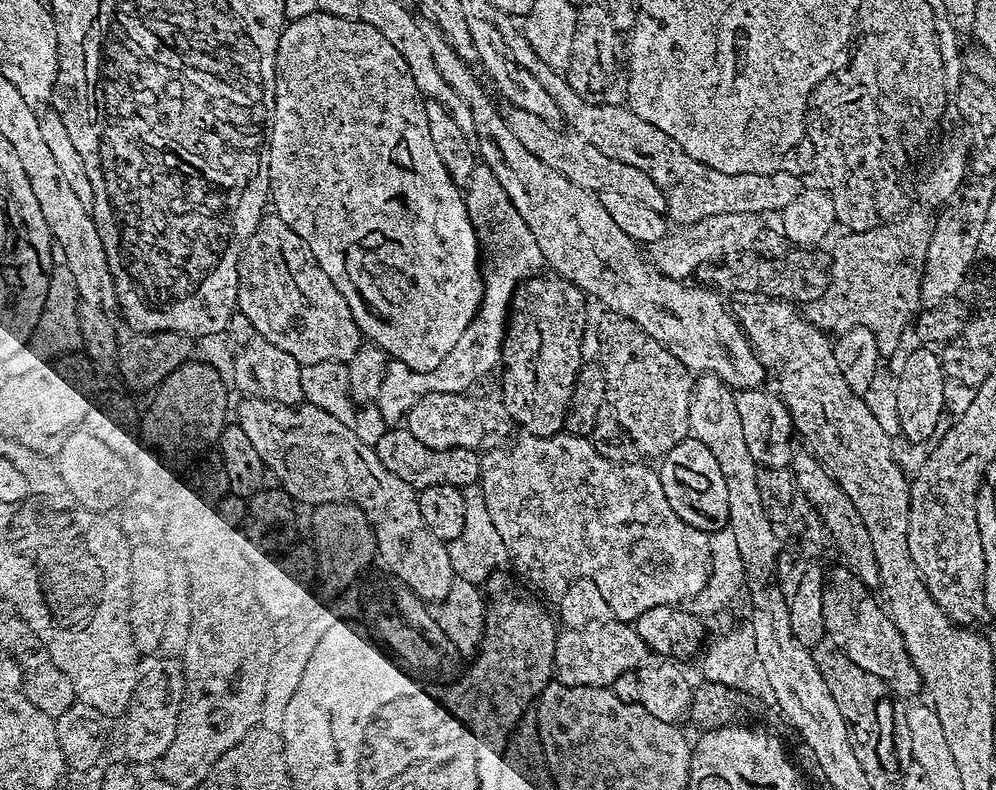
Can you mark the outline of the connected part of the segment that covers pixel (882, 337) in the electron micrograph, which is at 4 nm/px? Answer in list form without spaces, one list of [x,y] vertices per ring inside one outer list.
[[[916,220],[913,224],[900,223],[904,222],[885,222],[880,227],[865,232],[844,234],[837,242],[836,249],[831,249],[830,252],[828,289],[826,294],[822,294],[824,302],[820,304],[818,310],[806,312],[808,321],[825,334],[839,334],[845,328],[857,326],[872,329],[876,341],[880,344],[880,355],[884,358],[888,358],[888,355],[899,346],[900,339],[904,336],[904,327],[907,324],[909,327],[914,313],[920,306],[920,280],[923,278],[928,240],[932,236],[929,221],[928,224],[924,220]]]

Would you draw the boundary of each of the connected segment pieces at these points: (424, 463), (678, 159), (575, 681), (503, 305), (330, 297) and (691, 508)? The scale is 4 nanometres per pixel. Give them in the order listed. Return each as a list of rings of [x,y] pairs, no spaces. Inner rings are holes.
[[[404,426],[389,427],[374,447],[378,462],[382,462],[394,478],[402,478],[402,482],[417,490],[430,486],[454,486],[463,490],[480,482],[481,453],[474,448],[434,450],[430,446],[422,446],[422,442],[418,442],[418,438],[414,438],[414,434],[410,434]]]
[[[501,15],[496,20],[496,25],[506,42],[508,53],[514,58],[514,62],[518,62],[518,66],[530,70],[530,74],[534,74],[534,78],[538,78],[538,82],[542,82],[546,94],[550,94],[550,98],[554,98],[554,102],[560,107],[563,123],[571,129],[575,136],[590,142],[590,146],[594,146],[594,150],[606,154],[606,158],[626,162],[626,166],[638,166],[638,170],[642,170],[650,177],[657,192],[662,197],[663,207],[665,209],[668,207],[666,216],[669,221],[677,220],[675,223],[683,226],[694,220],[709,217],[712,214],[726,214],[728,211],[766,214],[775,206],[776,200],[787,202],[798,198],[798,194],[804,191],[805,181],[801,177],[783,170],[767,172],[766,174],[722,174],[718,170],[690,158],[690,154],[686,154],[681,148],[675,147],[672,139],[666,134],[662,134],[662,130],[658,130],[656,127],[650,126],[650,122],[638,118],[638,114],[634,114],[631,108],[627,106],[619,108],[616,104],[596,104],[600,102],[593,102],[591,99],[579,96],[557,69],[546,66],[546,62],[542,62],[542,58],[538,58],[538,54],[534,54],[530,42],[524,37],[523,31],[518,27],[517,21],[513,17]]]
[[[609,618],[590,622],[581,628],[564,628],[555,637],[552,650],[554,680],[568,687],[602,687],[615,685],[619,676],[640,664],[646,653],[644,639],[631,623]]]
[[[482,162],[474,166],[463,197],[470,222],[476,227],[476,238],[482,253],[484,297],[480,299],[470,326],[462,330],[462,338],[458,338],[458,343],[452,347],[450,354],[446,354],[446,358],[442,358],[437,368],[429,372],[415,372],[397,360],[389,363],[380,393],[374,401],[385,425],[392,426],[403,421],[414,402],[418,402],[418,398],[426,398],[426,394],[467,393],[475,380],[486,375],[495,364],[497,367],[504,351],[504,329],[508,323],[508,310],[512,307],[512,296],[521,280],[537,275],[545,267],[544,255],[542,250],[538,250],[538,242],[534,242],[534,234],[530,234],[530,226],[522,222],[522,214],[514,210],[498,178],[494,178]]]
[[[275,214],[261,219],[240,254],[238,310],[253,323],[257,337],[274,342],[302,366],[314,362],[347,365],[362,343],[360,328],[340,291],[326,278],[314,254]]]
[[[689,438],[678,442],[678,446],[674,446],[674,450],[667,452],[659,461],[658,471],[666,502],[670,502],[674,514],[678,514],[682,522],[705,534],[728,527],[730,502],[726,478],[718,466],[718,458],[714,458],[700,440]]]

